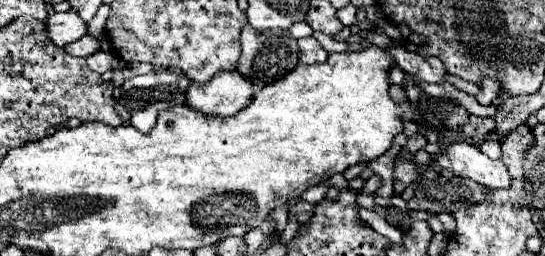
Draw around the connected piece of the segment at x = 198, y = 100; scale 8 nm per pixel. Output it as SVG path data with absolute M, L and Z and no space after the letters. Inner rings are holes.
M222 70L210 82L192 82L188 88L188 106L204 114L232 116L244 110L252 98L252 82L238 70Z

